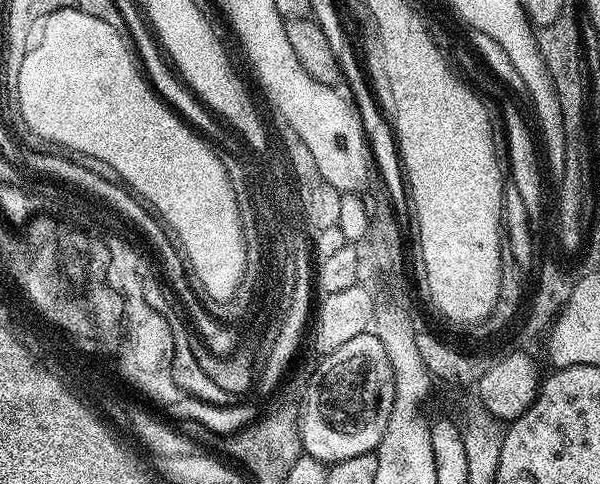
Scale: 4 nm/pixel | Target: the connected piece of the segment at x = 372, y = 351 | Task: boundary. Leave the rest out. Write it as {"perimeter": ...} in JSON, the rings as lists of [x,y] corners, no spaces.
{"perimeter":[[[366,332],[347,340],[343,348],[335,348],[335,352],[324,355],[320,361],[305,386],[305,399],[299,402],[302,451],[326,464],[372,455],[387,432],[387,420],[395,400],[395,380],[391,360],[387,360],[387,348],[383,348],[376,333]]]}

